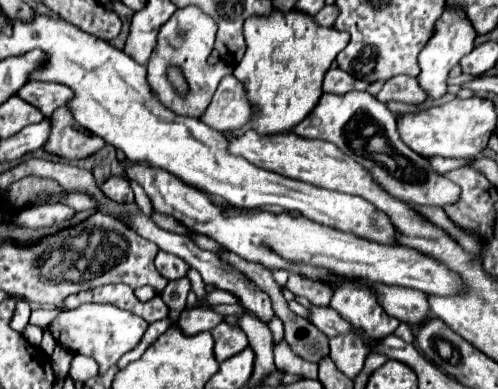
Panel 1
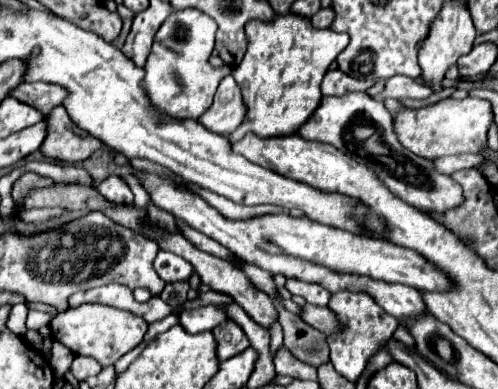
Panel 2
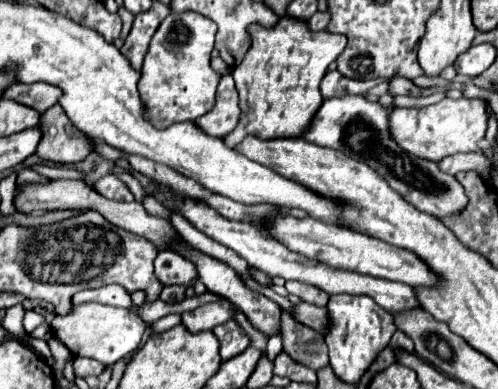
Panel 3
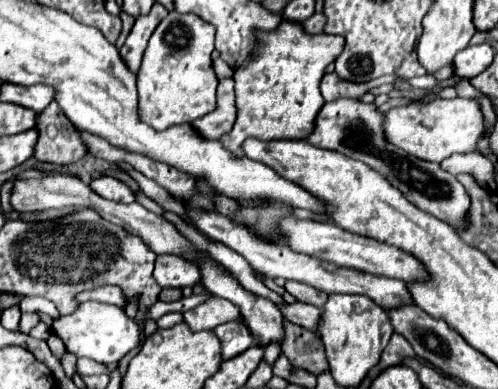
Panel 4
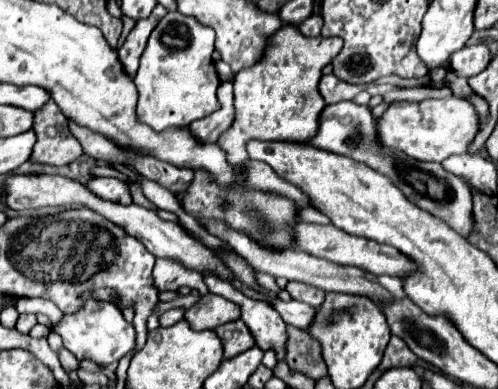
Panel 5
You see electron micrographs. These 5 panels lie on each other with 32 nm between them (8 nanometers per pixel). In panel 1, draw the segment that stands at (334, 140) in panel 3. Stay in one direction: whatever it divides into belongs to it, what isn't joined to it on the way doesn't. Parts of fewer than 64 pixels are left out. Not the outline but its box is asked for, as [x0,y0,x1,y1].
[292,92,460,206]

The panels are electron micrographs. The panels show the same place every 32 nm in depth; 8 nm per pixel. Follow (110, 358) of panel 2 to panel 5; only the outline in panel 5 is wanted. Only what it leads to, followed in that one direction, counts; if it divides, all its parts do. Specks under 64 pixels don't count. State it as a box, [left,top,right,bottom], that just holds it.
[52,300,136,366]

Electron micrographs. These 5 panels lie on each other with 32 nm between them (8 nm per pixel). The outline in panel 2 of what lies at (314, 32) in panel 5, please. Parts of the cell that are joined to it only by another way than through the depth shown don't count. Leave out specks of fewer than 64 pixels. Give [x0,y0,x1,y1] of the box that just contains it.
[312,6,334,28]

